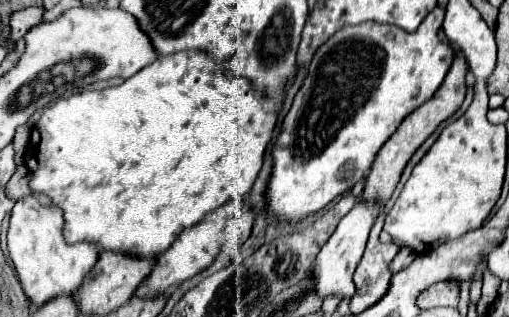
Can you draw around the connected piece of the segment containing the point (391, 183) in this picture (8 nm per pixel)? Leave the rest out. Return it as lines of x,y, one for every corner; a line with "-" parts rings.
459,57
453,61
443,85
435,91
435,95
425,101
419,109
415,109
411,115
407,115
403,119
403,123
397,127
397,131
387,139
387,143
379,149
379,155
375,157
375,163
371,167
371,173
365,181
365,189
363,189
363,195
361,195
361,201
373,201
373,203
379,203
379,205
385,205
389,199
391,199
391,193
395,189
395,185
399,183
399,177
407,165
407,161
411,159
411,155
417,151
417,147
435,131
435,127
445,121
447,117
451,117
463,103
465,99
465,73
467,73
467,63
465,59

